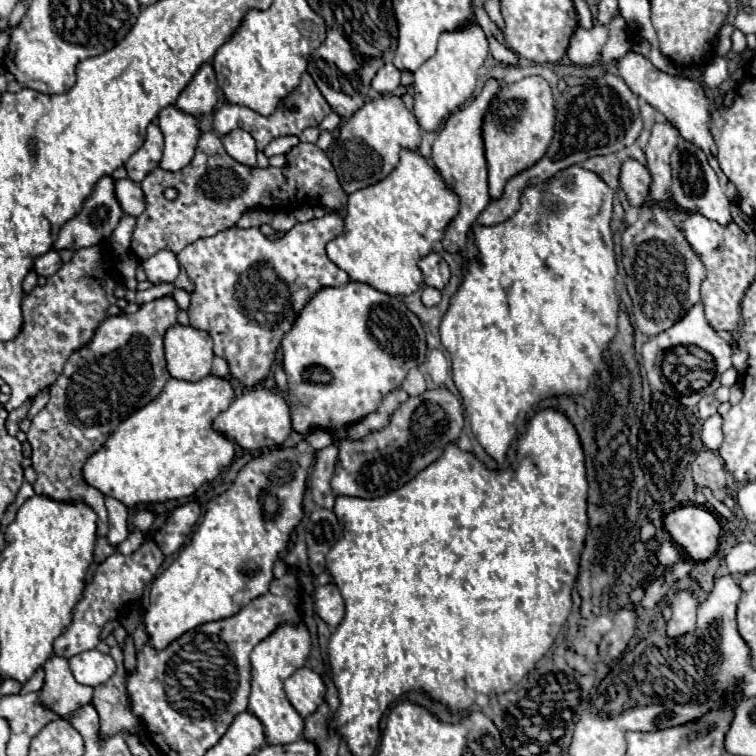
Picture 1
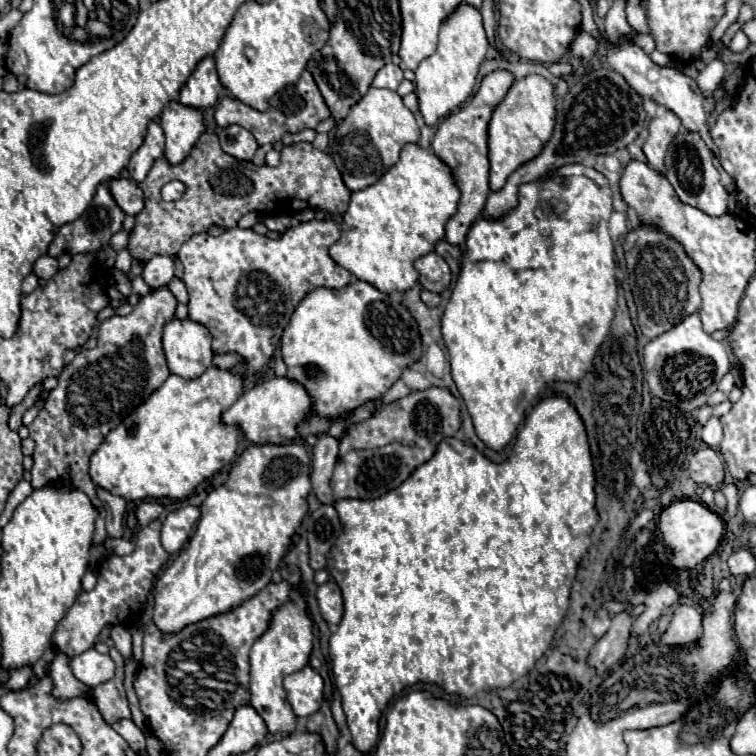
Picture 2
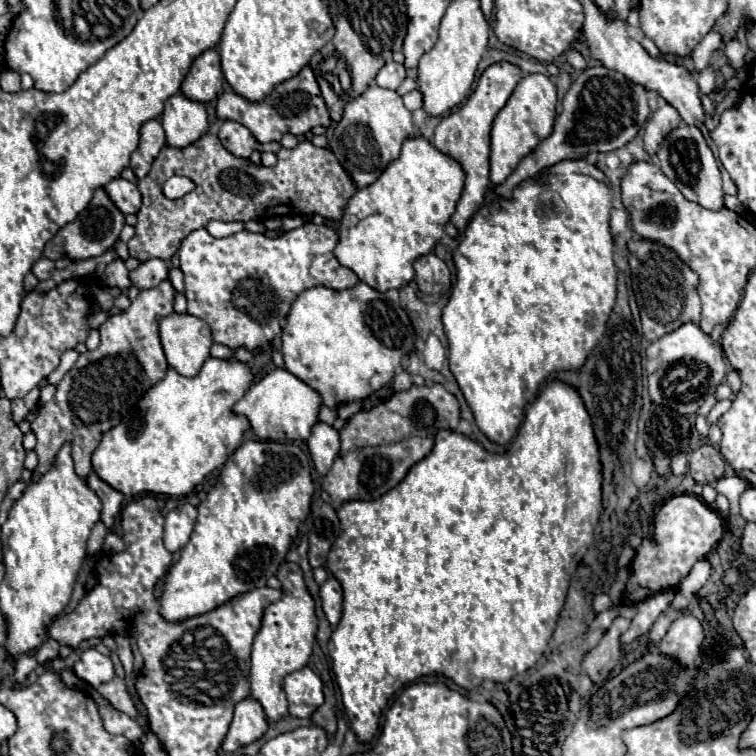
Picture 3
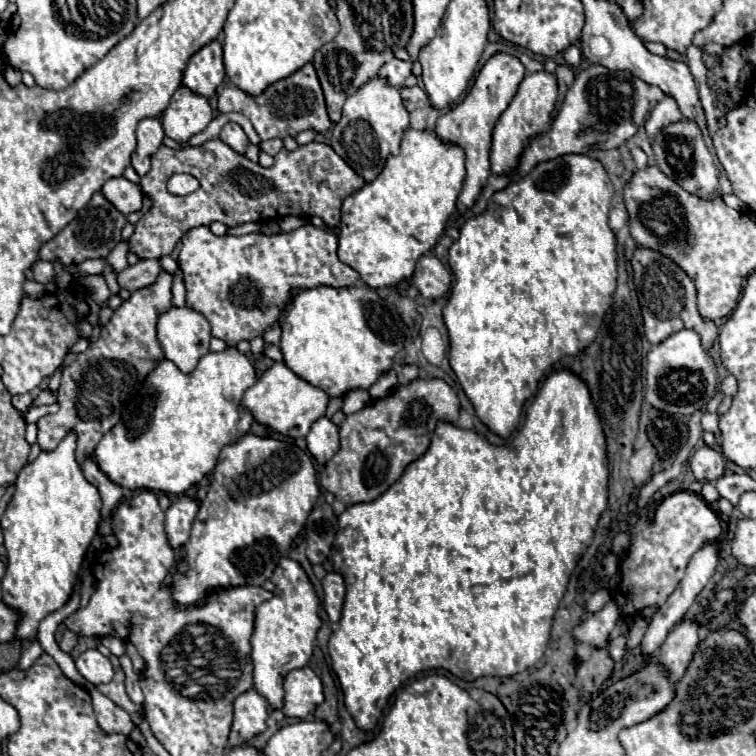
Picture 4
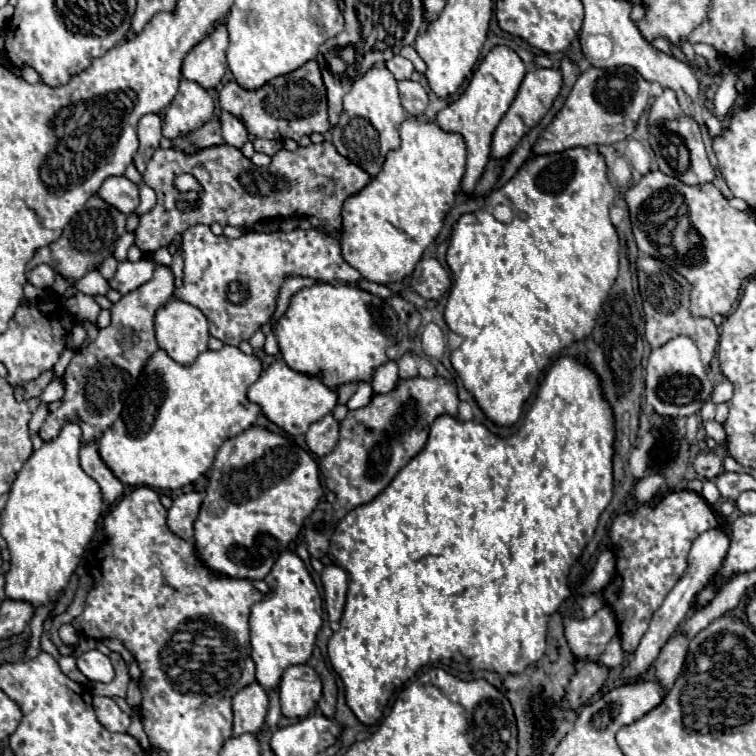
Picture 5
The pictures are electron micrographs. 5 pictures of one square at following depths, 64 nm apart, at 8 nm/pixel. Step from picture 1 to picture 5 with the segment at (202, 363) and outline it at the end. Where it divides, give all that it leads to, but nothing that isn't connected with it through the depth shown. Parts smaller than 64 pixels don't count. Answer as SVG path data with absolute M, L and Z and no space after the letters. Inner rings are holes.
M172 298L164 308L160 308L156 312L156 340L158 346L168 352L168 356L172 356L172 360L176 360L178 364L192 364L192 360L196 360L198 354L208 350L208 320L206 316L192 304L186 304L182 300Z

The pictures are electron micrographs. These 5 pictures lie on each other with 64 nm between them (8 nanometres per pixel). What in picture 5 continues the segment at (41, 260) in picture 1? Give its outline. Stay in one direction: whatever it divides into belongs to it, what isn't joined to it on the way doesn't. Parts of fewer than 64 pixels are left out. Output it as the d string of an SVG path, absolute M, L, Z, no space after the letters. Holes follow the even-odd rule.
M38 264L30 270L28 282L38 288L50 288L54 284L54 270L48 264Z

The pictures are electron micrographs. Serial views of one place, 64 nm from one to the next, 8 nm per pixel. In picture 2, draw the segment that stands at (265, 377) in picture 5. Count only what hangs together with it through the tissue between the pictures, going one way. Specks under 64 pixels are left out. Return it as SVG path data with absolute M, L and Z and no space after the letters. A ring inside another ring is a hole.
M272 378L244 392L222 414L222 422L240 428L242 436L250 444L284 444L296 438L296 428L300 420L302 422L306 420L308 410L310 410L310 396L298 382L290 382L288 378Z

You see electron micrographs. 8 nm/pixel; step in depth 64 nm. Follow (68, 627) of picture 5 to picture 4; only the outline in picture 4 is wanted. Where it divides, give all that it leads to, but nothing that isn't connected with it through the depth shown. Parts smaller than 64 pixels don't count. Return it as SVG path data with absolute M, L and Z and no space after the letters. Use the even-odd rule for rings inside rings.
M66 629L63 632L59 647L66 653L70 654L77 644L78 637L72 631Z

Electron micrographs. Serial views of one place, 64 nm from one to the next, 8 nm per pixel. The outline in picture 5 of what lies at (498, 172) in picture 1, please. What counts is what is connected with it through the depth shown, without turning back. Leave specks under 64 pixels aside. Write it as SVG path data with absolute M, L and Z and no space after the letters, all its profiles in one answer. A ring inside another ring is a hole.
M538 68L538 70L530 70L524 76L514 102L510 104L508 112L502 116L500 124L494 130L494 136L492 136L492 158L494 160L510 158L510 154L516 150L520 140L548 114L548 110L552 108L552 102L556 100L560 92L560 86L562 86L562 76L560 76L560 70L556 68L550 68L550 70Z

